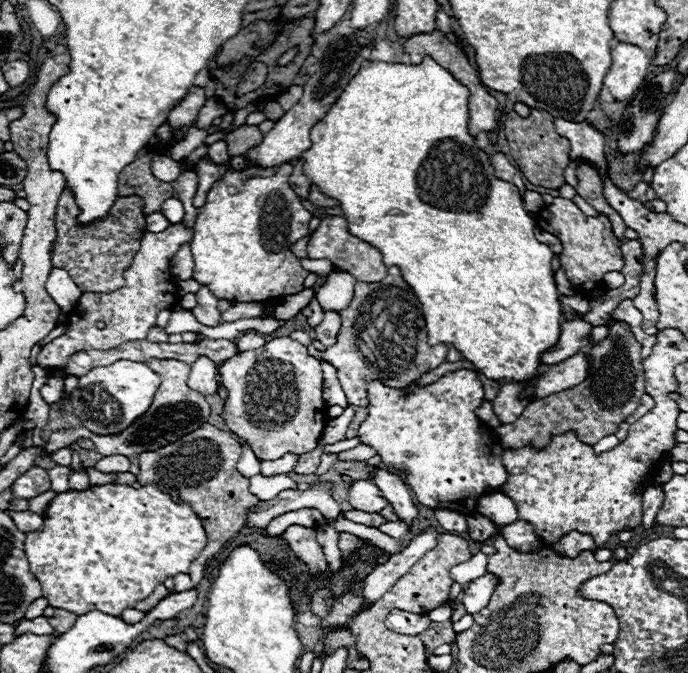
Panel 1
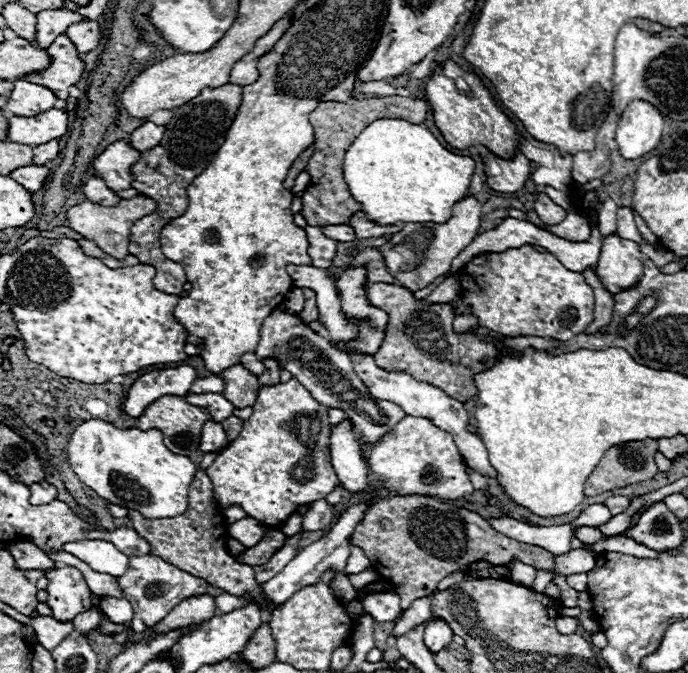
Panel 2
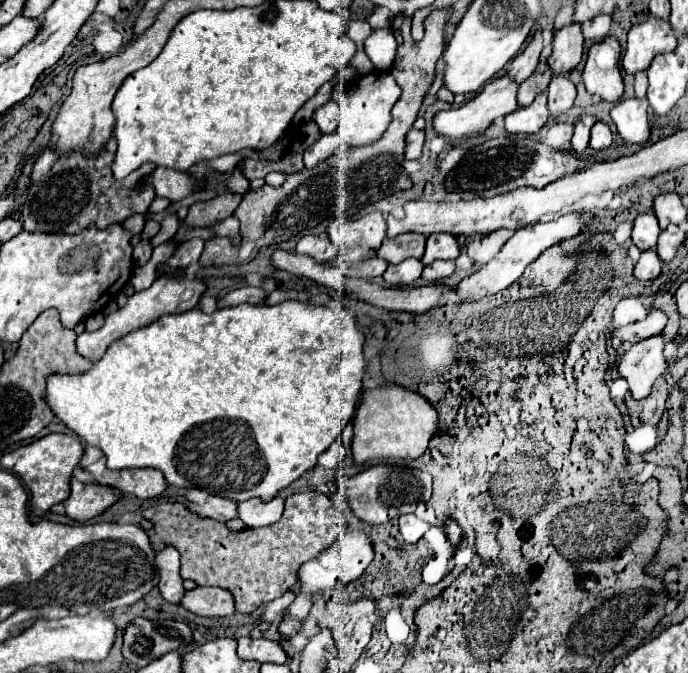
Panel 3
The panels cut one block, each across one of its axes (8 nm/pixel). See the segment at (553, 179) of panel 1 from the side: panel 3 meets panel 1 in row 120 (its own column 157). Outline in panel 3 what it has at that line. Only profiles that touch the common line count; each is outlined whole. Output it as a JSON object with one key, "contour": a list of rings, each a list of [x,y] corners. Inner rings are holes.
{"contour":[[[314,490],[292,494],[290,498],[286,498],[282,518],[272,526],[256,530],[246,528],[240,532],[232,532],[228,530],[226,524],[210,518],[198,518],[196,514],[188,512],[182,504],[172,502],[142,510],[142,518],[154,524],[154,528],[150,528],[148,532],[150,532],[150,544],[156,552],[160,552],[166,546],[174,546],[180,552],[180,576],[184,580],[194,580],[196,586],[218,586],[232,592],[236,612],[242,614],[252,614],[262,604],[268,604],[270,600],[276,600],[284,592],[288,592],[298,582],[298,568],[304,562],[316,558],[328,546],[332,546],[346,528],[344,514],[334,506],[332,498],[326,494],[318,494]]]}

